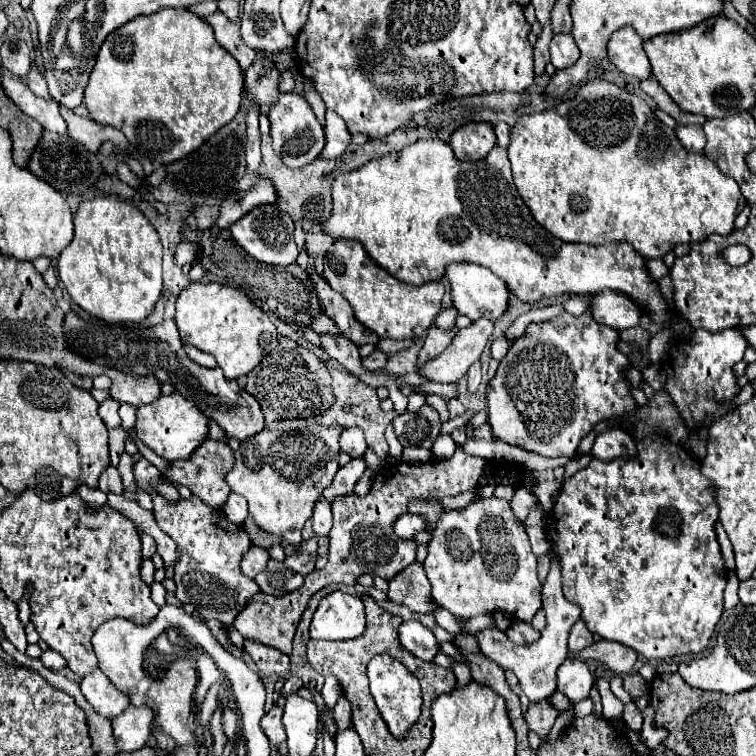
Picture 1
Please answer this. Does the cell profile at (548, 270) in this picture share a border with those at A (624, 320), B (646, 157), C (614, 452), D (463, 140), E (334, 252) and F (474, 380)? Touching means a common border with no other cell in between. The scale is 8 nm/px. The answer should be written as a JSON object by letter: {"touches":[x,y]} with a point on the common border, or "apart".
{"A":{"touches":[624,293]},"B":{"touches":[548,230]},"C":"apart","D":{"touches":[454,152]},"E":{"touches":[384,268]},"F":"apart"}

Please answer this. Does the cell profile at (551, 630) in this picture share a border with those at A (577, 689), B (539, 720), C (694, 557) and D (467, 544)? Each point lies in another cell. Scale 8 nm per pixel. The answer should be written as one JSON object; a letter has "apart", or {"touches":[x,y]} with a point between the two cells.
{"A":{"touches":[556,674]},"B":{"touches":[539,702]},"C":{"touches":[561,585]},"D":{"touches":[541,596]}}

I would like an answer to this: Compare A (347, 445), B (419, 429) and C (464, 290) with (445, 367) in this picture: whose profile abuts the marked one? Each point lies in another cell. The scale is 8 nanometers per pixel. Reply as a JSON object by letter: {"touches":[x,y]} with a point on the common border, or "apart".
{"A":"apart","B":"apart","C":{"touches":[485,318]}}

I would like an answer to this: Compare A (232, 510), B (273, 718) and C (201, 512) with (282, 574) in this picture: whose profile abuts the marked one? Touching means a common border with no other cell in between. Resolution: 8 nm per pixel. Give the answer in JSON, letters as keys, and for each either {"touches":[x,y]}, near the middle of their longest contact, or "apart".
{"A":"apart","B":"apart","C":{"touches":[257,584]}}

